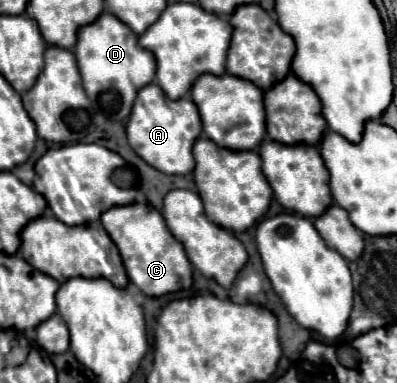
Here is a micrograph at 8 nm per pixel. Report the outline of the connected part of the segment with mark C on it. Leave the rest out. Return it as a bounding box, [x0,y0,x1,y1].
[102,203,192,297]

